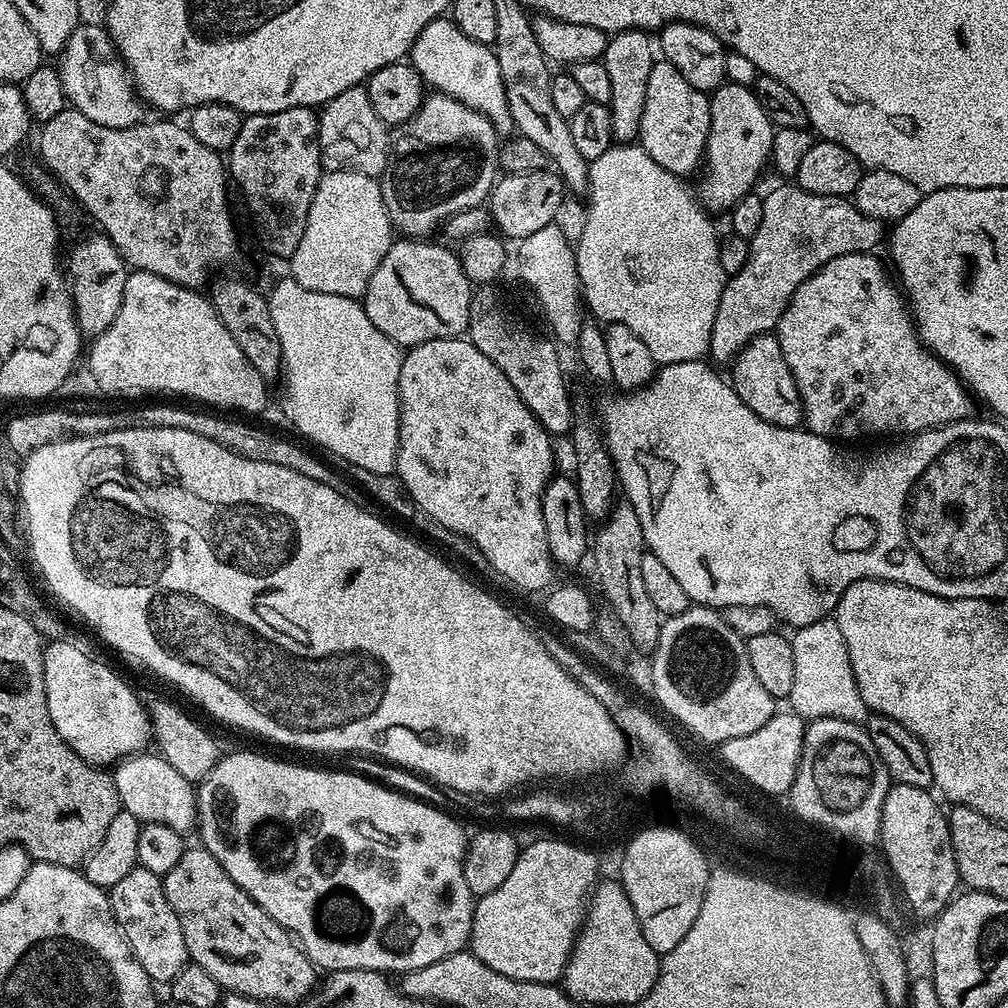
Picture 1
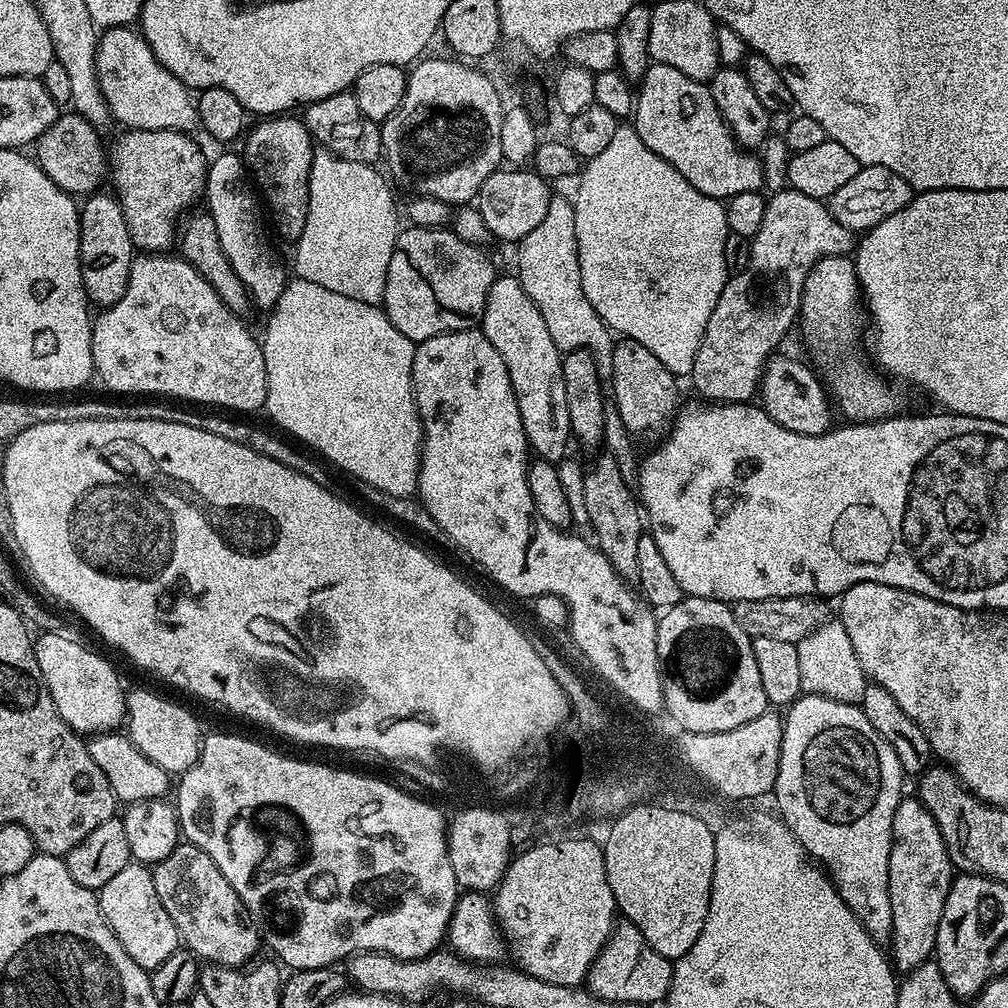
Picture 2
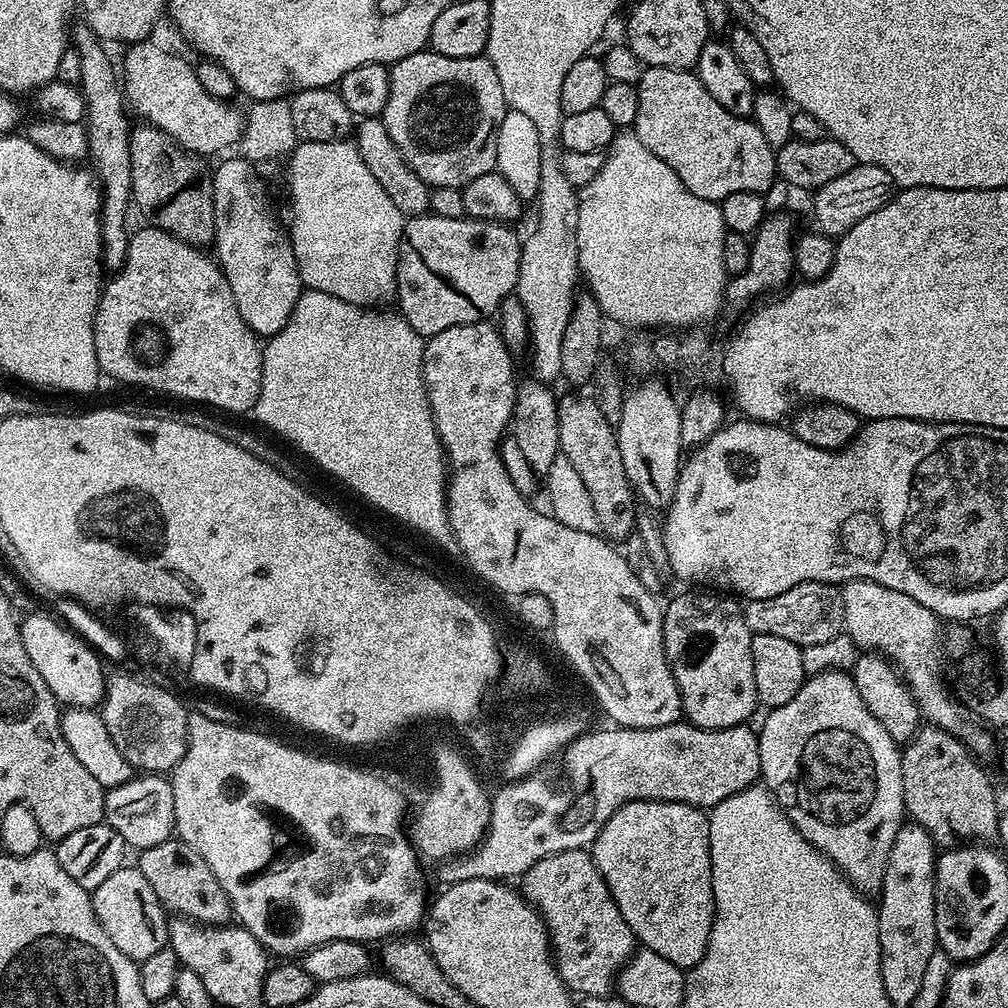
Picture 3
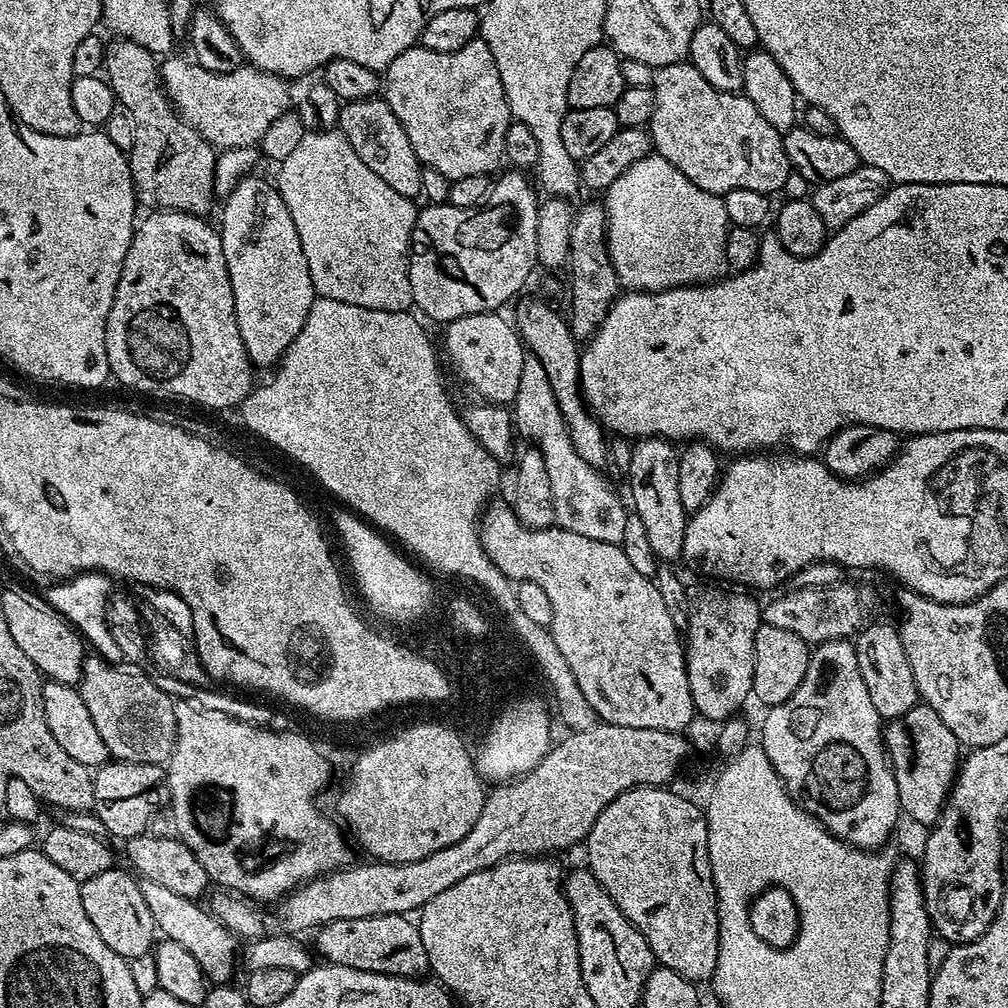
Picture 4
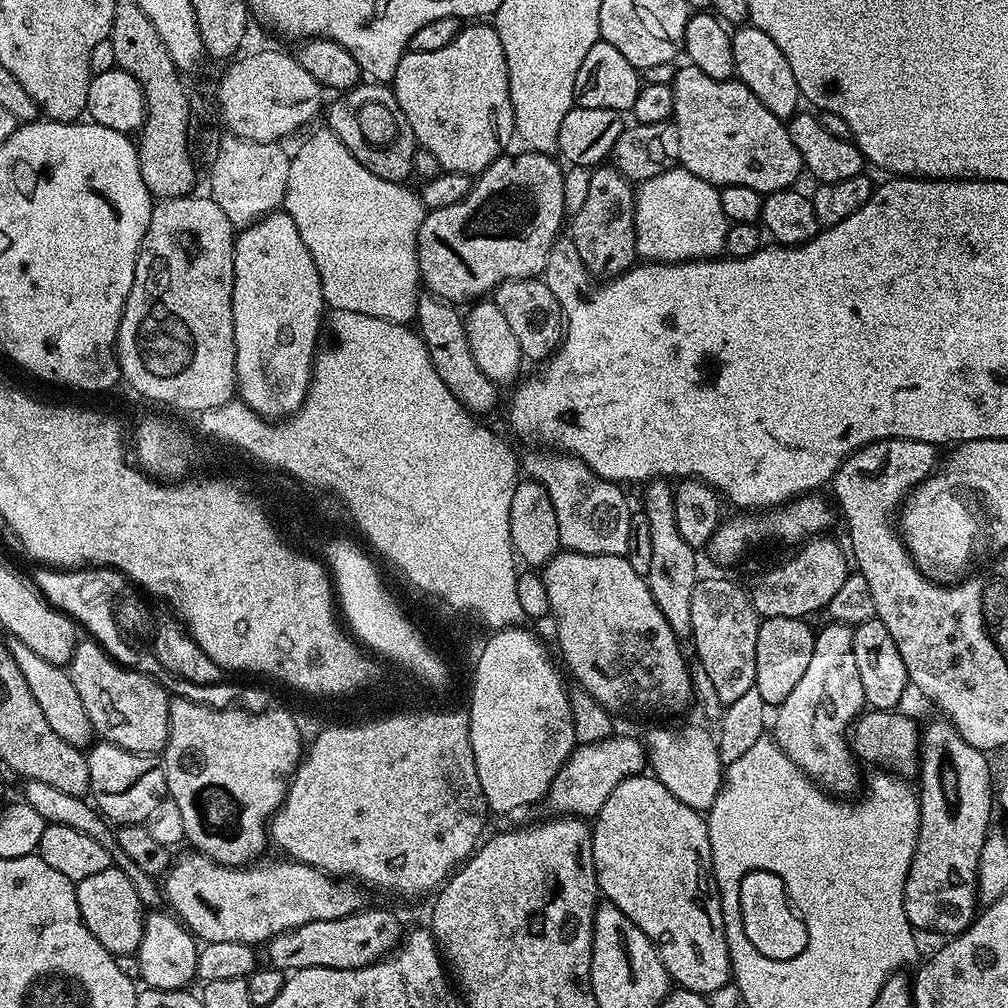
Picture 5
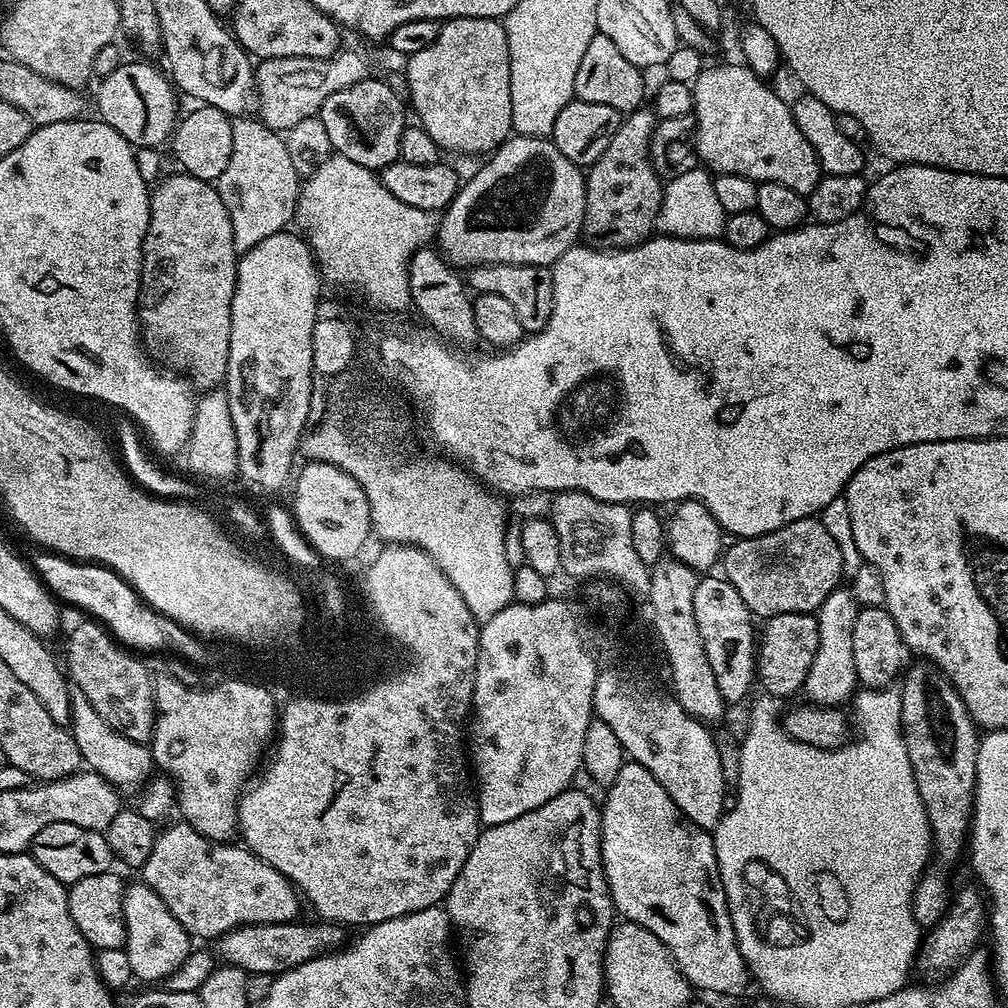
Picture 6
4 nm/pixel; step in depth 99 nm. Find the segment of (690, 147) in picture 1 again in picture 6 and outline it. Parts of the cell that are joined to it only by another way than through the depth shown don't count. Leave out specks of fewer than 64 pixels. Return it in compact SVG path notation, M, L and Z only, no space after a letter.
M744 62L716 64L713 68L712 65L706 66L700 71L698 78L691 83L692 112L696 117L694 147L699 163L716 174L738 174L761 184L782 182L782 186L790 186L807 197L814 186L818 186L822 175L818 154L814 154L814 146L802 138L802 130L798 130L794 122L789 101L784 101L768 83Z

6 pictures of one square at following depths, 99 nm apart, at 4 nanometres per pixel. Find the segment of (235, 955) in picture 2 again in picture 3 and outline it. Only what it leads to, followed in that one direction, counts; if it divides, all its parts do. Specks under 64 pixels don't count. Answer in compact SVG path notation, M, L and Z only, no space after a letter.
M179 838L162 842L158 846L150 846L139 853L138 867L141 874L150 882L154 894L158 894L160 903L169 913L184 916L188 920L197 920L199 924L215 924L224 926L233 919L232 904L228 896L218 886L218 878L214 878L214 870L202 862L202 854L194 850Z

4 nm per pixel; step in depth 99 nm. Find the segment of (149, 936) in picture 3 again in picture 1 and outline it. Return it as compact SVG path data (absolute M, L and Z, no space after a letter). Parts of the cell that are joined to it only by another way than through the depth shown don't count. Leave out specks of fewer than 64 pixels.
M139 866L132 868L122 882L118 882L110 890L112 902L112 913L118 922L120 929L124 931L126 942L134 954L134 958L146 970L146 974L157 985L167 985L170 981L183 970L185 964L189 963L188 951L186 950L186 938L182 938L182 926L178 926L178 914L166 902L166 890L164 881L158 874Z

